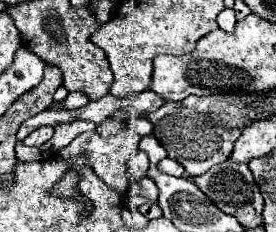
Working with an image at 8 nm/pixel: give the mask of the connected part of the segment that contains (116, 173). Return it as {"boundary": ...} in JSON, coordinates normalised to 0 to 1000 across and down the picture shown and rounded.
{"boundary":[[[475,539],[446,547],[446,565],[431,565],[431,573],[409,582],[409,591],[388,591],[388,599],[380,599],[380,591],[359,591],[359,582],[337,573],[337,565],[322,565],[322,573],[279,582],[243,634],[214,642],[214,651],[199,659],[199,677],[250,694],[250,685],[264,685],[264,677],[308,668],[315,694],[322,694],[322,711],[330,711],[330,728],[337,728],[337,746],[344,746],[388,806],[402,806],[402,815],[424,823],[424,832],[453,832],[460,806],[467,806],[467,754],[460,754],[453,703],[460,703],[467,677],[504,642],[504,599],[511,599],[511,591],[489,573],[489,556],[482,556]]]}

